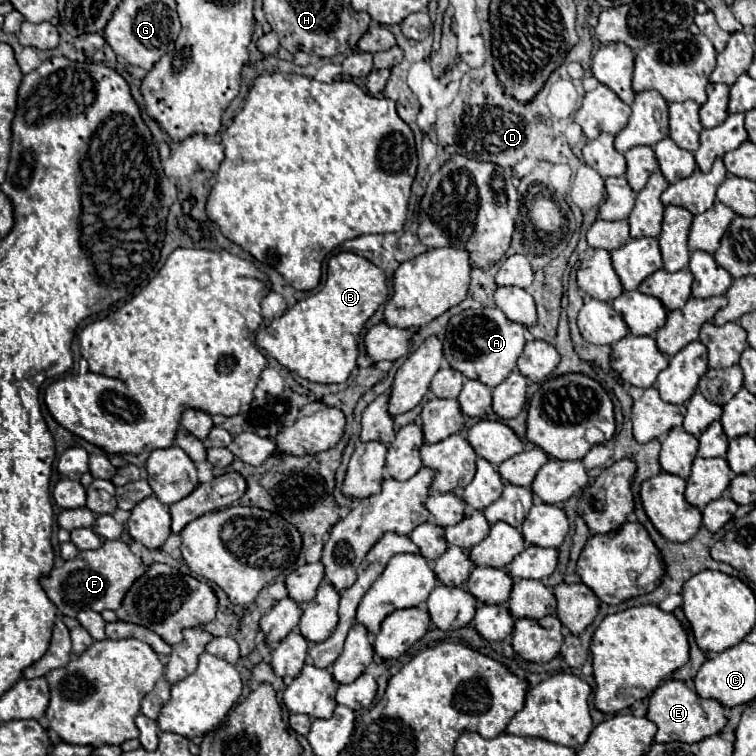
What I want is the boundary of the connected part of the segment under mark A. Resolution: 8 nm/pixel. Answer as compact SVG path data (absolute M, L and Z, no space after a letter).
M498 307L466 309L458 315L452 315L448 321L448 329L442 341L444 359L454 371L460 371L468 379L478 379L480 383L494 389L516 367L516 359L522 355L524 349L524 331L524 325L508 321Z

